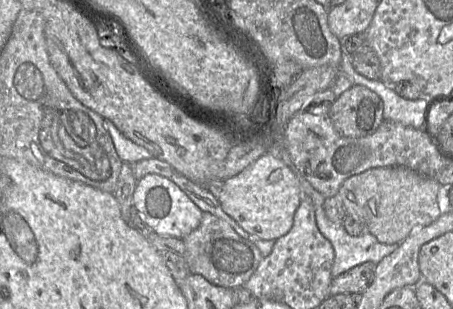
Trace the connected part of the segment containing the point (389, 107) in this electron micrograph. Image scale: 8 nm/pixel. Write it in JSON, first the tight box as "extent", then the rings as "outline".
{"extent":[339,40,432,130],"outline":[[[340,40],[340,43],[342,49],[342,58],[339,65],[339,72],[341,74],[346,74],[350,78],[352,85],[362,85],[376,93],[381,98],[383,102],[384,120],[398,122],[405,126],[423,130],[425,115],[431,104],[432,99],[428,99],[428,97],[420,97],[416,100],[405,99],[399,96],[390,85],[387,85],[383,81],[368,79],[360,75],[354,70],[352,66],[352,54],[349,54],[342,46],[342,40]]]}

